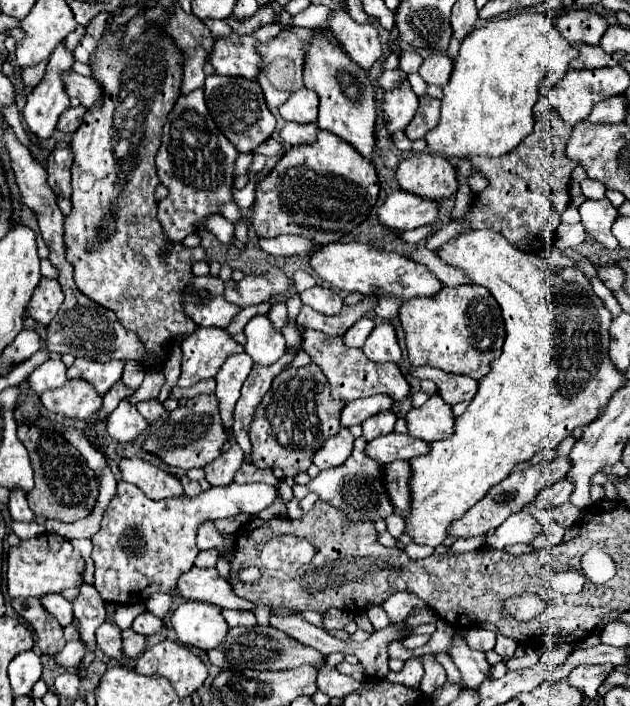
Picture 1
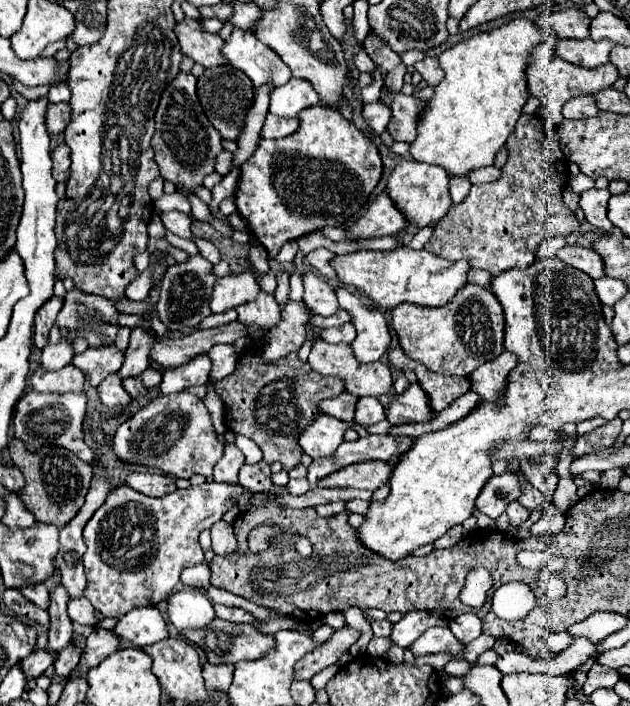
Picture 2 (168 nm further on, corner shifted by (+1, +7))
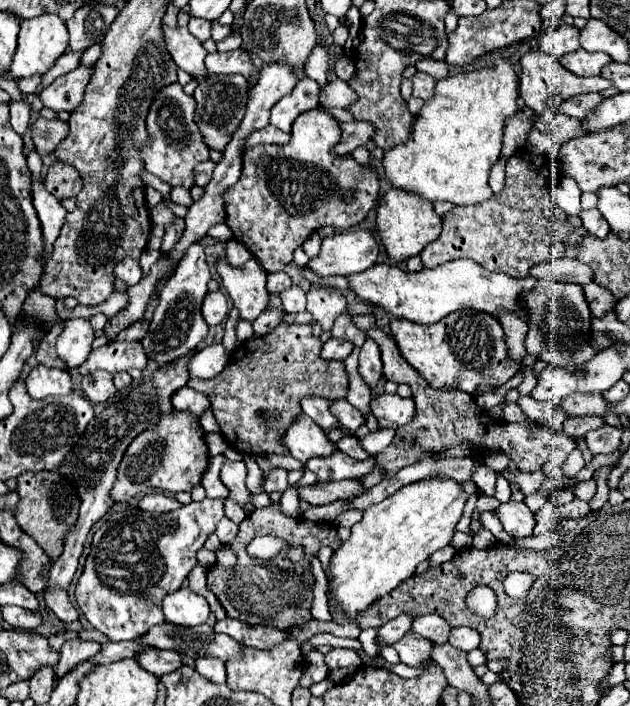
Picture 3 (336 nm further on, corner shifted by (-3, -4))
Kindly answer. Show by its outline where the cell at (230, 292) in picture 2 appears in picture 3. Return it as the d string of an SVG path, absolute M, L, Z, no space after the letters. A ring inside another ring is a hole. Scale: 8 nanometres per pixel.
M212 291L204 297L202 315L208 325L218 325L218 323L226 321L226 311L228 311L228 301L222 291Z

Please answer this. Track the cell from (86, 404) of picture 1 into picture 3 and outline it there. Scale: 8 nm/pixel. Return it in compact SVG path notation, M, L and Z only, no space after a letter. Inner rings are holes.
M38 365L26 377L26 389L32 399L44 399L48 395L68 395L72 393L72 377L66 369L48 369Z

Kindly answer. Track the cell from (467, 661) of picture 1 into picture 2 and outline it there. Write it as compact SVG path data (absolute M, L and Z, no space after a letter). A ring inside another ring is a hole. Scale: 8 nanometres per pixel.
M428 628L424 634L416 638L416 642L410 644L410 652L414 656L424 656L424 654L436 654L436 652L450 652L454 658L460 656L462 644L448 632L448 628Z

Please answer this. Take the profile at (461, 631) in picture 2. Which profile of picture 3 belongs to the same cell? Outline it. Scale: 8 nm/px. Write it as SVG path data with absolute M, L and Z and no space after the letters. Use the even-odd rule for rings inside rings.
M452 627L450 631L450 639L448 643L456 649L462 649L462 651L472 651L480 645L480 633L476 633L474 629L470 627Z

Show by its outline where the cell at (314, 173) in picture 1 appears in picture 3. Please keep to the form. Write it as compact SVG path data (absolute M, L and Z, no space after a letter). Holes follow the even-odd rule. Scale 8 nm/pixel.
M318 107L318 109L312 109L312 111L302 113L302 115L294 121L290 143L286 143L286 145L258 145L258 147L248 147L248 149L244 151L244 173L242 173L240 181L236 183L236 187L230 187L230 189L224 193L224 201L226 201L226 223L228 223L228 227L232 229L234 239L240 241L242 245L246 245L246 249L260 261L260 265L262 265L268 273L282 271L288 263L292 263L292 253L294 253L298 247L302 247L302 243L304 243L316 229L326 227L326 225L330 225L330 227L334 227L334 229L354 227L354 225L358 225L358 223L366 217L366 213L376 205L376 201L378 201L378 191L380 191L380 175L378 175L378 171L376 171L374 167L370 167L370 165L360 165L352 155L346 155L346 157L334 155L334 147L336 147L336 143L338 143L340 139L342 139L342 131L340 131L338 121L336 121L328 111L324 111L324 109ZM284 161L286 161L286 169L284 169ZM346 193L352 195L350 201L344 199Z

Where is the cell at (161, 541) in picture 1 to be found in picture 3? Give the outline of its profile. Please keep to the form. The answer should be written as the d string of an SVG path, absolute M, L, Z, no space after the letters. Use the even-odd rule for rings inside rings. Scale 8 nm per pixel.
M224 499L192 501L172 513L146 513L136 507L120 509L110 513L110 517L94 531L92 547L84 563L84 571L76 583L76 603L82 615L94 625L94 629L102 631L110 641L126 641L136 639L154 627L156 623L164 623L164 613L160 611L160 603L164 595L178 591L182 583L188 579L188 573L198 565L196 553L202 549L208 535L216 531L216 523L224 517Z

